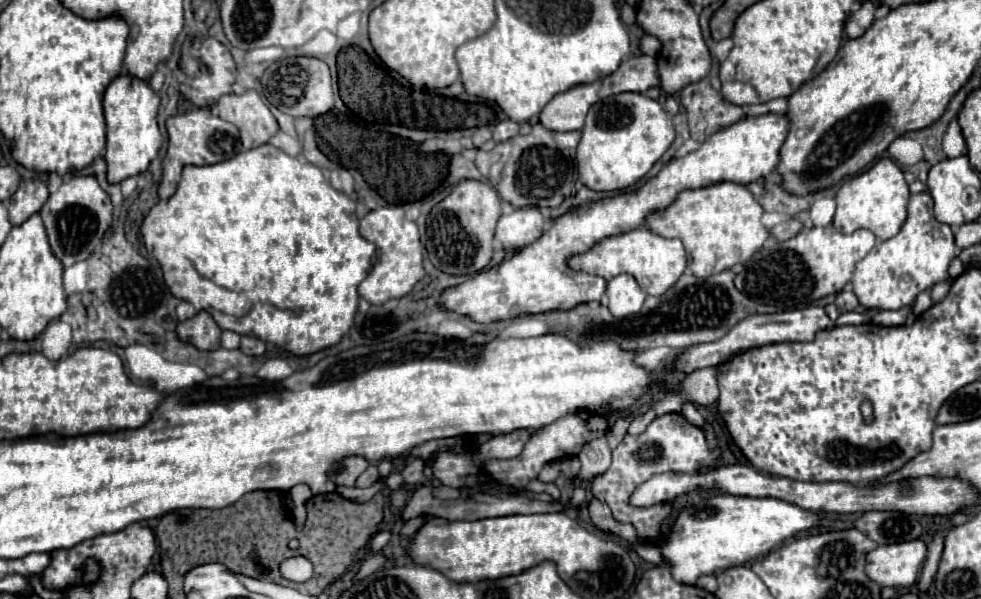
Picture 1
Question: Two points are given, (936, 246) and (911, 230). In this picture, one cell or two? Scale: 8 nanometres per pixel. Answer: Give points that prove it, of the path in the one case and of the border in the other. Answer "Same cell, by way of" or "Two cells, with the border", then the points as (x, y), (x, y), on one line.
Same cell, by way of (927, 252), (922, 243), (909, 235)

